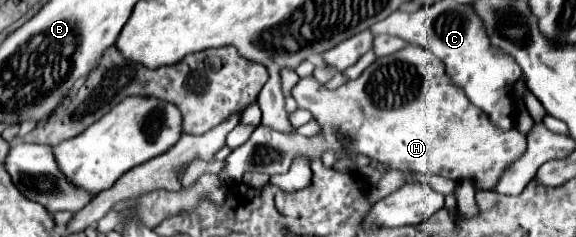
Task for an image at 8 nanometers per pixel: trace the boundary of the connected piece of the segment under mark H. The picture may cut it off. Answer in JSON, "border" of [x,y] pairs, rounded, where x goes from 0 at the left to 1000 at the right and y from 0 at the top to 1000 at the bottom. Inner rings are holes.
{"border":[[[708,190],[694,207],[691,224],[656,241],[622,333],[604,342],[601,359],[587,376],[566,376],[549,350],[545,325],[524,325],[507,367],[510,418],[542,418],[542,485],[549,485],[556,519],[556,561],[545,578],[524,578],[521,561],[486,561],[462,527],[451,527],[441,544],[434,586],[410,620],[382,730],[382,764],[392,781],[410,781],[420,764],[420,738],[431,722],[451,722],[465,738],[497,730],[514,662],[531,662],[535,679],[559,671],[566,637],[576,637],[587,654],[587,679],[580,688],[580,713],[590,730],[618,730],[622,654],[635,654],[642,671],[653,671],[660,688],[670,688],[684,713],[698,722],[726,722],[736,738],[767,738],[785,764],[792,755],[826,755],[837,797],[854,797],[861,764],[868,755],[872,722],[910,646],[913,629],[913,578],[899,561],[896,544],[872,553],[865,544],[854,502],[826,443],[813,426],[806,384],[785,350],[785,333],[771,300],[771,266],[753,241],[747,215],[740,215],[729,190]],[[590,586],[601,586],[604,612],[597,612]]]}

